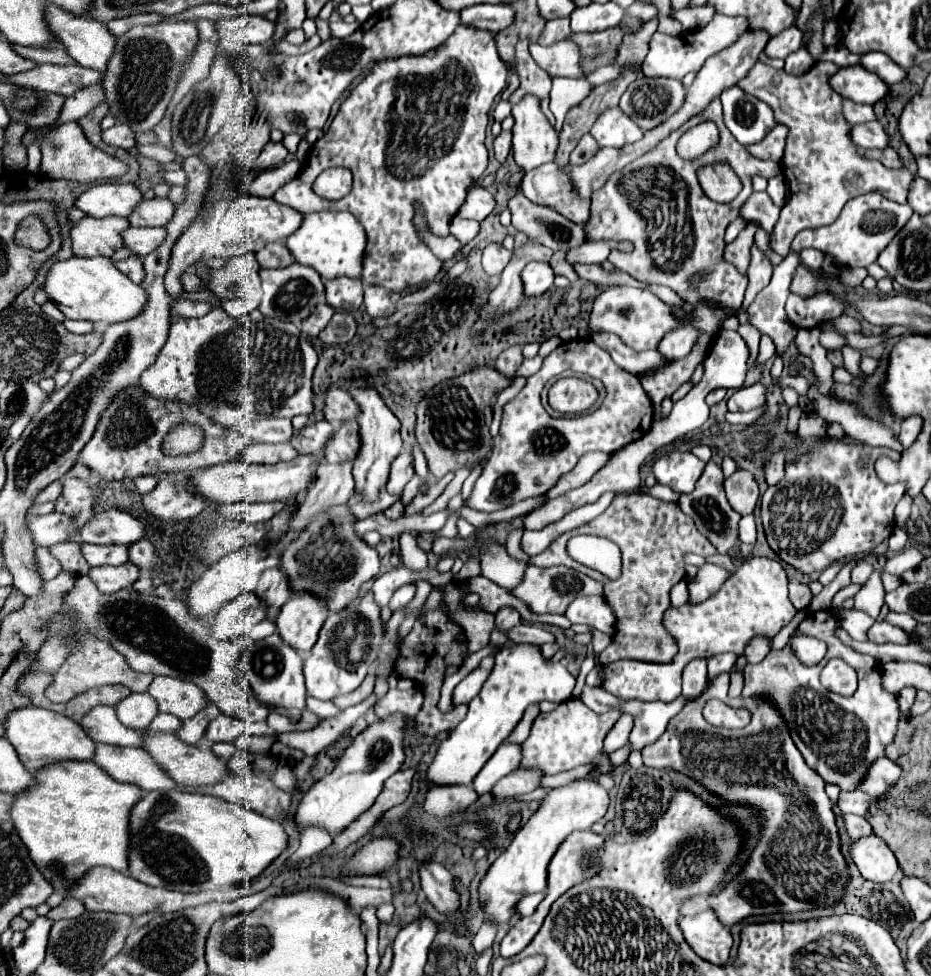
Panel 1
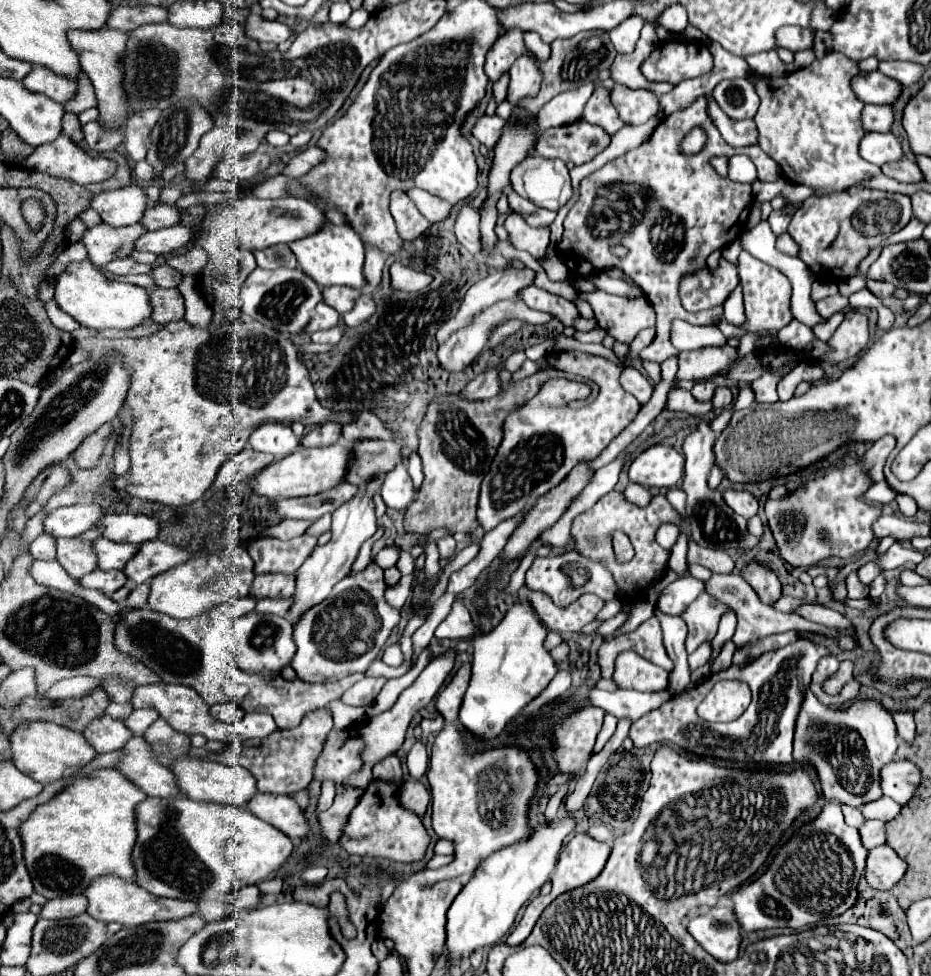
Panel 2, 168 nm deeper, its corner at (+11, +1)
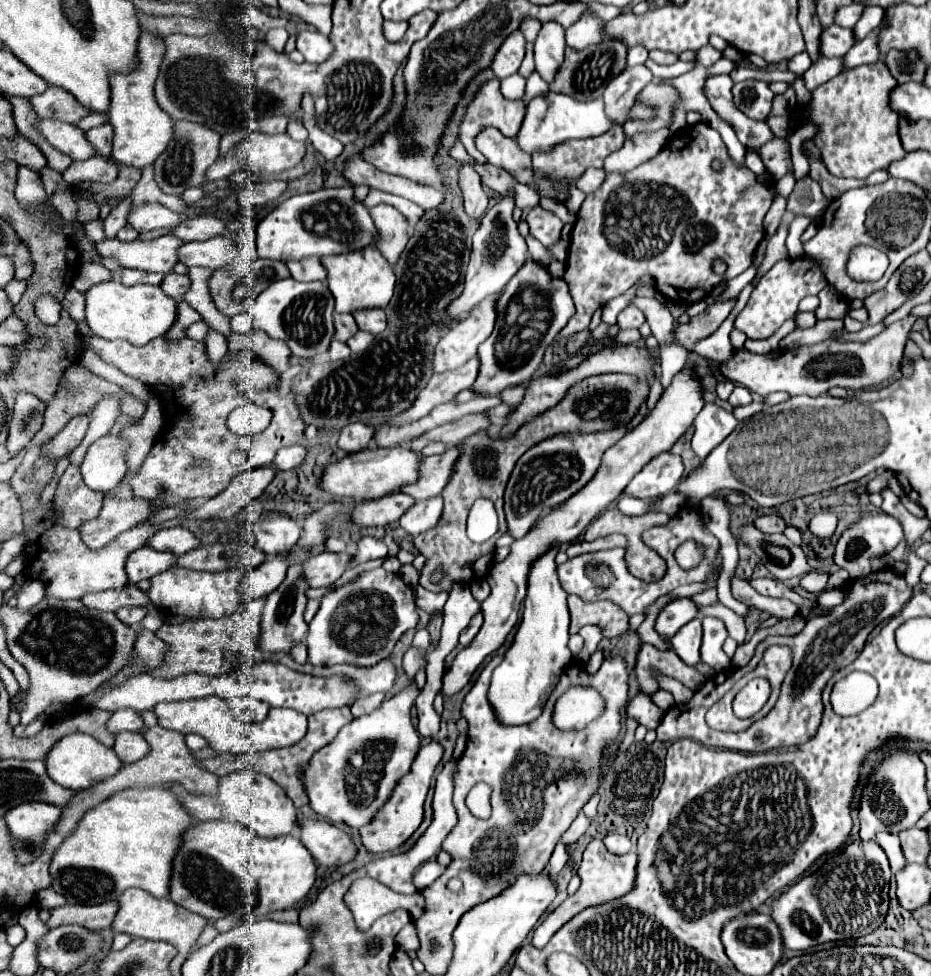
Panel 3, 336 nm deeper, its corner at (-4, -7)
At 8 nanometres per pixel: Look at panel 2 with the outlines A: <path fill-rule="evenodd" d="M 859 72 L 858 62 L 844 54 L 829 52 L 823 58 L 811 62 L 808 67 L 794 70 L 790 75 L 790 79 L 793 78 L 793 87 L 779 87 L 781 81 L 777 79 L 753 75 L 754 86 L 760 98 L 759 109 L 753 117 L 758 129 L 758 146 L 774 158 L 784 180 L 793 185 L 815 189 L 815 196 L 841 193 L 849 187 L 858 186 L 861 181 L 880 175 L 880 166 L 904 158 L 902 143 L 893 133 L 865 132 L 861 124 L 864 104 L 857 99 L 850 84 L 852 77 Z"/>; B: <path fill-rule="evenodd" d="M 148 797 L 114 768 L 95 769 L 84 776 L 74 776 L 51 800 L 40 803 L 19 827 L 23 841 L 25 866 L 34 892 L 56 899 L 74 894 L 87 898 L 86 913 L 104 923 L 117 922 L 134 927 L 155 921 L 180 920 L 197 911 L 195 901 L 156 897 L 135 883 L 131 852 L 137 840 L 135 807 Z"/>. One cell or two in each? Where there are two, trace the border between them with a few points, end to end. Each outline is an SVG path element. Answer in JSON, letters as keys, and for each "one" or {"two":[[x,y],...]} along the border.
{"A":{"two":[[865,132],[859,141],[857,151],[862,158],[879,166]]},"B":{"two":[[132,879],[113,874],[100,874],[88,883],[84,893]]}}

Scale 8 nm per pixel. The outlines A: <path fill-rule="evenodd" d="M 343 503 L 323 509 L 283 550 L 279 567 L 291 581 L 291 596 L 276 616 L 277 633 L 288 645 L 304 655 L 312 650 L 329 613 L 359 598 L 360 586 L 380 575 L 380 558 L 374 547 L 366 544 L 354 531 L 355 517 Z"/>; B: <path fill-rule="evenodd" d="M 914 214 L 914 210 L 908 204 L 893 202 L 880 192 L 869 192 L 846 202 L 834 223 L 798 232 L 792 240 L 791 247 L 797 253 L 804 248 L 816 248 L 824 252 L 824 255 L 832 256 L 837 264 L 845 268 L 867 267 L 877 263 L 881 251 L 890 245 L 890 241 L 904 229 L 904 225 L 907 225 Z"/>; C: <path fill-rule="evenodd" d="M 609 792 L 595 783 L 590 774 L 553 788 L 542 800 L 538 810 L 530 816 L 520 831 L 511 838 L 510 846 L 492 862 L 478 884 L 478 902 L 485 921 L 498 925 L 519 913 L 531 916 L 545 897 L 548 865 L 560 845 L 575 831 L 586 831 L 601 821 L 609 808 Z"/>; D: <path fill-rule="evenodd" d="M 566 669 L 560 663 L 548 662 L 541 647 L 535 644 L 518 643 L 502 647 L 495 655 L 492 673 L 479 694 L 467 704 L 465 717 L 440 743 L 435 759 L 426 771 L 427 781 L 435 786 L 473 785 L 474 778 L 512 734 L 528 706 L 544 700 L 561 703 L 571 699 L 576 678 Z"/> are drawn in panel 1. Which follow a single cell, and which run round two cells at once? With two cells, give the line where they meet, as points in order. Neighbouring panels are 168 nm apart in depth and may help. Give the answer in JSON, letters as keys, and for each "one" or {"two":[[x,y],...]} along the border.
{"A":{"two":[[292,592],[301,590],[314,592],[326,602],[329,612]]},"B":"one","C":{"two":[[544,891],[537,891],[526,895],[517,904],[517,912]]},"D":"one"}

